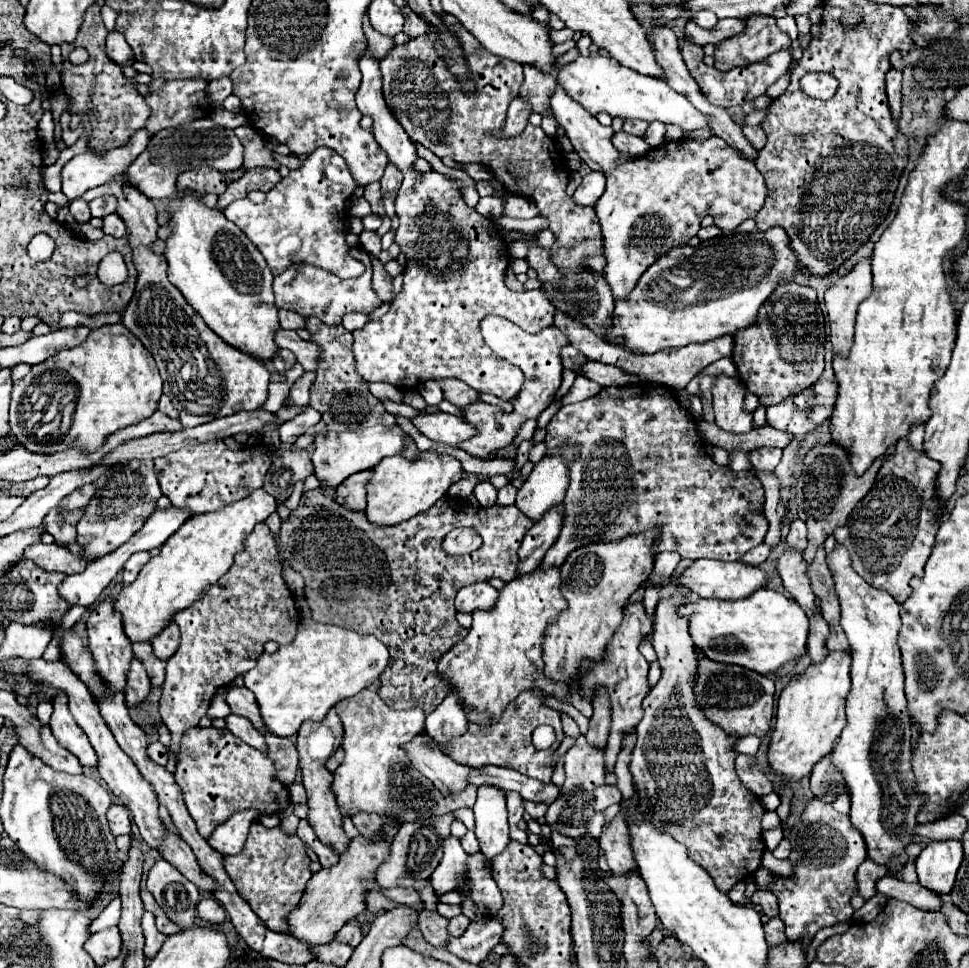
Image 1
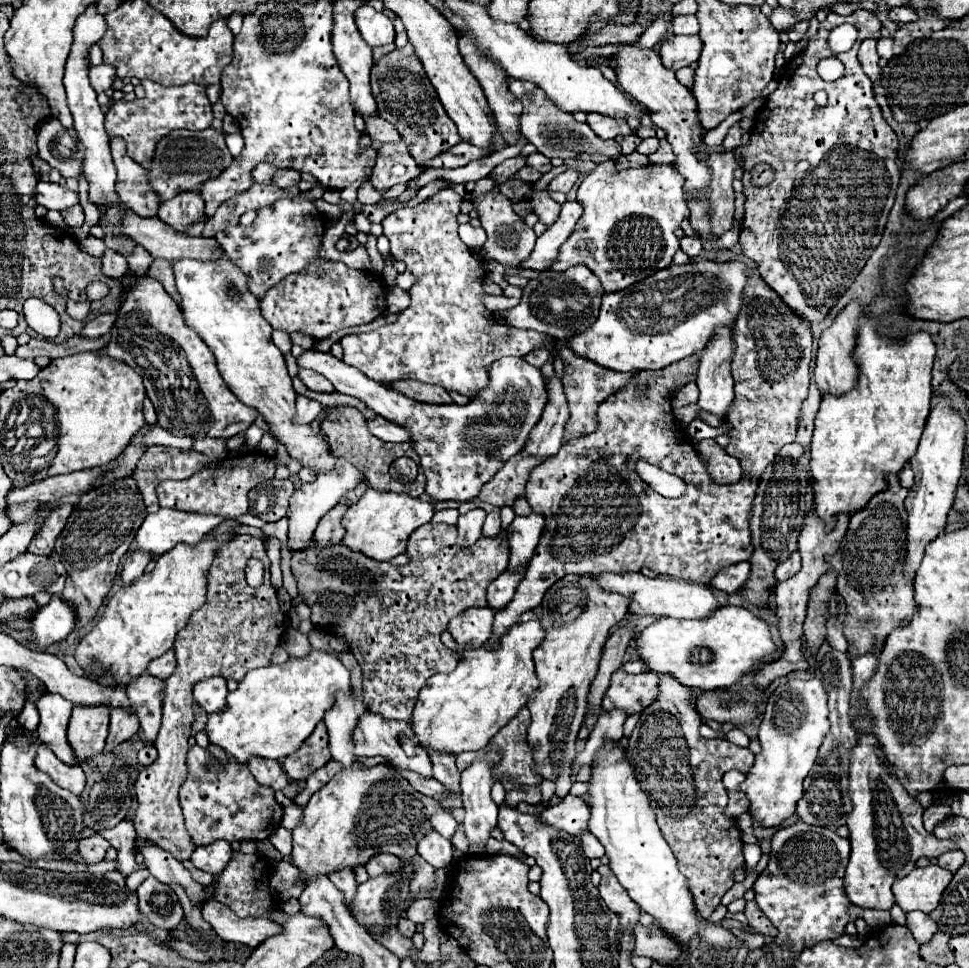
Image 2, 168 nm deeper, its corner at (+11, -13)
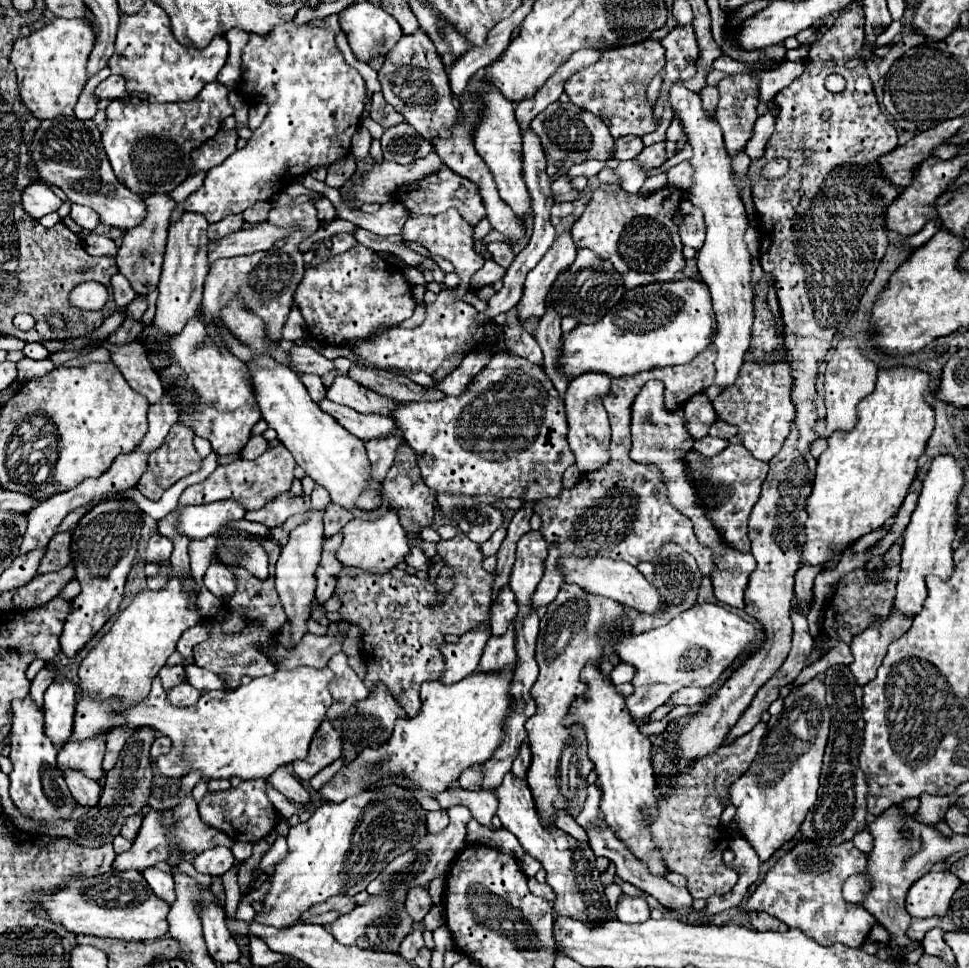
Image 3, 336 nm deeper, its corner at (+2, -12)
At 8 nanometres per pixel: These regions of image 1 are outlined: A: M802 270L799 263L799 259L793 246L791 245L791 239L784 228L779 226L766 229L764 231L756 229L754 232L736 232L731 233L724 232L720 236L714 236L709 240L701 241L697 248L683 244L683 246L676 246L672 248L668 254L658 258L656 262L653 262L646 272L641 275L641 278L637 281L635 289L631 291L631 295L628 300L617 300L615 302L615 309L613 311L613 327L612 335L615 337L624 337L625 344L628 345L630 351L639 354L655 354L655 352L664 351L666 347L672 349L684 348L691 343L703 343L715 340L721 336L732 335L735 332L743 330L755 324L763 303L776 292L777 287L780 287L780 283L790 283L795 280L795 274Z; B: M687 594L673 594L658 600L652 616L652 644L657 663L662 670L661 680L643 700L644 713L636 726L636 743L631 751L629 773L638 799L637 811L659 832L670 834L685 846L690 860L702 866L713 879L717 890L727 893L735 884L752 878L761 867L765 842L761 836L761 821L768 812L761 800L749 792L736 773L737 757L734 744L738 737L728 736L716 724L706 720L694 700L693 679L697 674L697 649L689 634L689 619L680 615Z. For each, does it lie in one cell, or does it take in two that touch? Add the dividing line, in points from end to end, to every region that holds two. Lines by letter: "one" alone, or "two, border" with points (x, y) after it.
A: one
B: one

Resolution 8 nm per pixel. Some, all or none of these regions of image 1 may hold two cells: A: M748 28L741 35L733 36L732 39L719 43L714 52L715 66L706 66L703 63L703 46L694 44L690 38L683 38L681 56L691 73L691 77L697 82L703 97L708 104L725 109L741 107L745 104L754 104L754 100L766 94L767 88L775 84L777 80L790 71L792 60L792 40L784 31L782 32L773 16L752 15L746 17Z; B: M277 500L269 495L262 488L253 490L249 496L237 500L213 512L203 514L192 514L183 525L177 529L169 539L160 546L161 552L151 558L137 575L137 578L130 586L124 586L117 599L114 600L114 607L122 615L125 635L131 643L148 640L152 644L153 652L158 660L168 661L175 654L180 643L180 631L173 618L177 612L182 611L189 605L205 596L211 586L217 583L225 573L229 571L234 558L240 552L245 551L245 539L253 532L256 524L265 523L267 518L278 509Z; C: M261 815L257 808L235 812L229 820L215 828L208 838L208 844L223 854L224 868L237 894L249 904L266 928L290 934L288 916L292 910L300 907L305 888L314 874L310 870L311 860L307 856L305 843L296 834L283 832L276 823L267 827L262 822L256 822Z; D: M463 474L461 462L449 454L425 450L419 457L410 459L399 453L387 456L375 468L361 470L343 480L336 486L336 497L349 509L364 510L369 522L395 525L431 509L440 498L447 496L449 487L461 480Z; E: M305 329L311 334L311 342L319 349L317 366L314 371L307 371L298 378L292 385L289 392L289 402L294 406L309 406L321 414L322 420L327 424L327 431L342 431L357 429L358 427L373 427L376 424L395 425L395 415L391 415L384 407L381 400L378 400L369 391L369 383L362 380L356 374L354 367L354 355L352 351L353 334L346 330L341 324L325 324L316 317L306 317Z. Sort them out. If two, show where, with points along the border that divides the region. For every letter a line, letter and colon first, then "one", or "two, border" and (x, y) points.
A: two, border (789, 48), (778, 49), (767, 57), (743, 66), (733, 66), (724, 70), (714, 67)
B: two, border (172, 618), (161, 629), (150, 641)
C: two, border (255, 822), (249, 827), (246, 839), (240, 850), (236, 853), (227, 854), (224, 857)
D: two, border (372, 469), (372, 475), (366, 484), (364, 510)
E: two, border (314, 370), (314, 380), (309, 388), (309, 405)

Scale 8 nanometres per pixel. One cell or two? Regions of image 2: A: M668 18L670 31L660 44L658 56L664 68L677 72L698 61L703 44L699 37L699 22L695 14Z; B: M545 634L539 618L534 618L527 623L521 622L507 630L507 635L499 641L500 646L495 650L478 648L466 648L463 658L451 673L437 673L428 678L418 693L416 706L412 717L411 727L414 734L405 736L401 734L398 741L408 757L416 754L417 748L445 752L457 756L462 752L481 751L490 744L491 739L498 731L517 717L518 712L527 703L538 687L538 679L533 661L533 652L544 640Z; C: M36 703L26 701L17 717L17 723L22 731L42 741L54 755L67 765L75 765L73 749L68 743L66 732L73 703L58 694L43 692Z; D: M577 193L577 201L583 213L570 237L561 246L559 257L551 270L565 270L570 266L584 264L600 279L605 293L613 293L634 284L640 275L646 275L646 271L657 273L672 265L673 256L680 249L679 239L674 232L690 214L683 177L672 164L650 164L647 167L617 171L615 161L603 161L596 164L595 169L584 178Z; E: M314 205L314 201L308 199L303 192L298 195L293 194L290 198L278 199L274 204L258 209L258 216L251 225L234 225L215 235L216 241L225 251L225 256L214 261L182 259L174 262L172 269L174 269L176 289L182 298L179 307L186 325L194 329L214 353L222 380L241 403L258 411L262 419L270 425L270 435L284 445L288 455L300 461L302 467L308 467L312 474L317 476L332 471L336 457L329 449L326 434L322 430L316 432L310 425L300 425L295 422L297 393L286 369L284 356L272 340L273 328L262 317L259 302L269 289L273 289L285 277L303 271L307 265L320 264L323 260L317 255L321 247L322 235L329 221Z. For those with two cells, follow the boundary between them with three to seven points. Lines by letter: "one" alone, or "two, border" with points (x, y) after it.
A: two, border (670, 31), (674, 34), (698, 35)
B: one
C: two, border (35, 703), (39, 716), (35, 735)
D: one
E: two, border (225, 256), (247, 277), (247, 288), (258, 300)

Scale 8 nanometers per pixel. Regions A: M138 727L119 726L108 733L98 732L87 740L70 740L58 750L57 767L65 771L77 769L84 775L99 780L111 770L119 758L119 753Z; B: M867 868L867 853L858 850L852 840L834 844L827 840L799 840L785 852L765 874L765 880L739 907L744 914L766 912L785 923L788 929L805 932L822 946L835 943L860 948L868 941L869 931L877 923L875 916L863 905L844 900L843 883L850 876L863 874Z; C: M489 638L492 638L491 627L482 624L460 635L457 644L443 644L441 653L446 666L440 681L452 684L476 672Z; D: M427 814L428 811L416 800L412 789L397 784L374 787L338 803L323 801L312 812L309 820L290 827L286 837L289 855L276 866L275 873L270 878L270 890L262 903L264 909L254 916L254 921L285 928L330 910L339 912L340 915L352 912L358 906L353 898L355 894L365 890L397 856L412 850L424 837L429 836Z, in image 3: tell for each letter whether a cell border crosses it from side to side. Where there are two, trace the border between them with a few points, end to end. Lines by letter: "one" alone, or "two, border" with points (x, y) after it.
A: two, border (107, 733), (101, 763), (104, 772)
B: one
C: one
D: two, border (352, 897), (343, 892), (335, 893), (327, 899), (311, 905), (300, 915), (300, 921)

